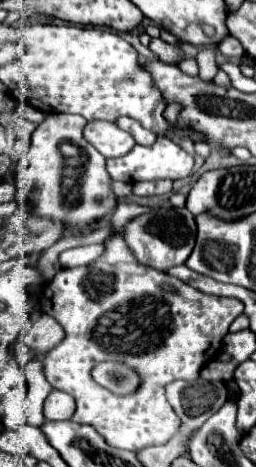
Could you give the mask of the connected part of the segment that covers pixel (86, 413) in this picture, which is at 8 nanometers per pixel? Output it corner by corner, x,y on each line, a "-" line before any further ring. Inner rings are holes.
129,250
127,258
115,266
107,264
105,260
97,260
89,266
81,268
63,268
55,278
53,284
45,286
45,298
41,298
41,310
49,316
53,316
65,330
65,338
69,344
57,344
47,354
41,356
43,374
47,382
61,390
71,394
75,399
76,410
73,414
73,422
79,424
91,424
97,428
97,432
105,438
107,444
113,444
115,448
125,450
143,450
147,446
167,444
179,428
179,416
175,410
165,404
165,386
173,380
197,380
201,368
219,354
221,340
227,334
231,322
239,316
239,300
237,298
225,298
225,296
211,296
205,292
199,292
191,288
189,284
181,282
179,278
155,270
151,266
139,264
135,260
135,254
-
163,282
169,282
177,288
175,294
163,292
159,286
-
105,340
109,340
109,348
121,348
121,352
110,352
105,349
-
101,361
125,362
131,368
137,368
141,376
141,396
115,396
109,390
101,388
91,378
93,364

